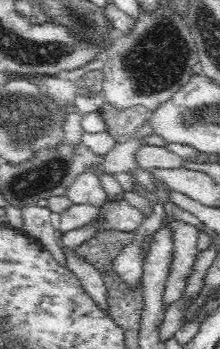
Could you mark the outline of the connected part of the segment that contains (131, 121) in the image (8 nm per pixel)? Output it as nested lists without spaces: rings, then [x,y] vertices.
[[[106,103],[100,114],[106,124],[106,132],[111,134],[117,142],[128,142],[131,136],[127,135],[134,132],[144,122],[144,118],[152,112],[142,105],[117,108],[111,103]]]

